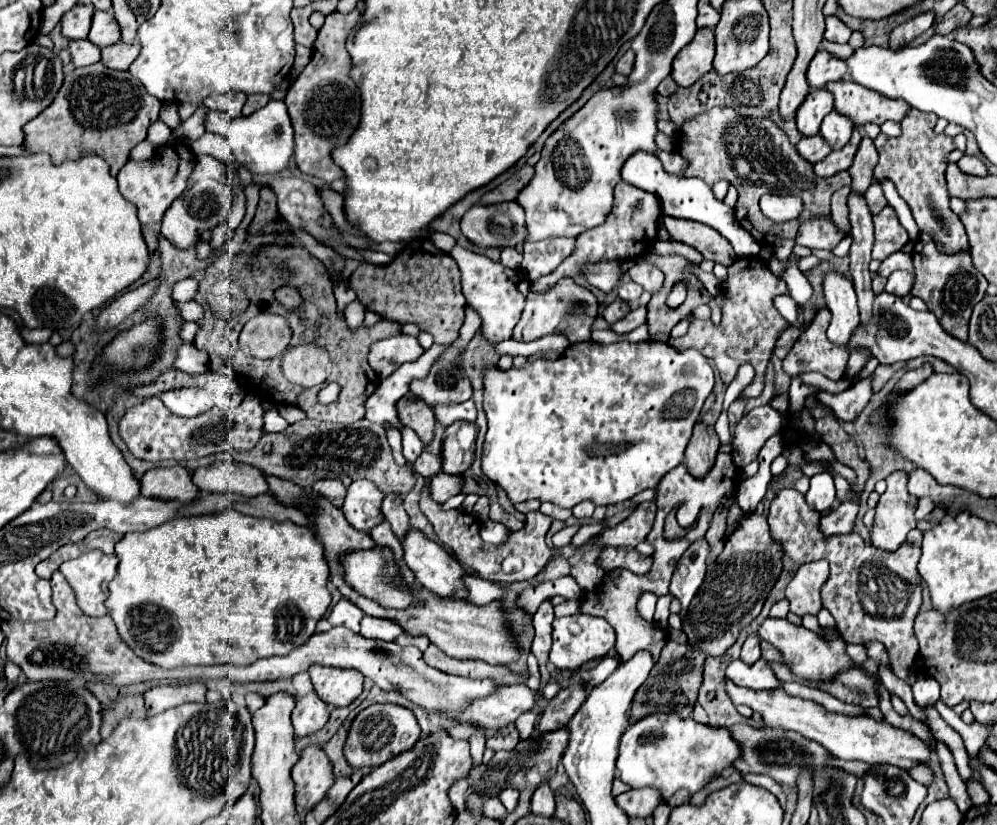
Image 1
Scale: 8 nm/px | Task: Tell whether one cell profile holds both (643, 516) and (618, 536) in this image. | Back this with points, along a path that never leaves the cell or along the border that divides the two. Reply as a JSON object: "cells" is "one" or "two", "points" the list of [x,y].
{"cells":"one","points":[[628,534]]}

